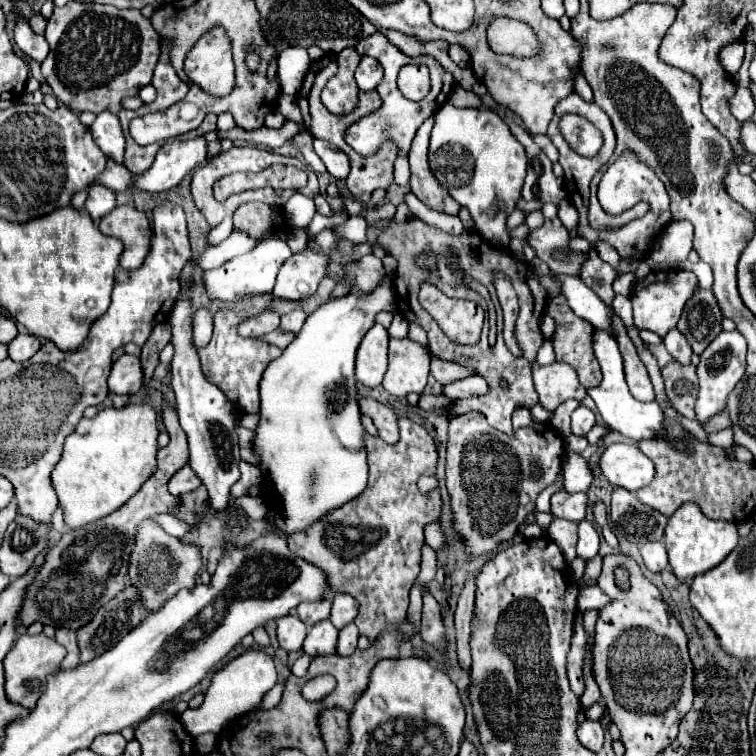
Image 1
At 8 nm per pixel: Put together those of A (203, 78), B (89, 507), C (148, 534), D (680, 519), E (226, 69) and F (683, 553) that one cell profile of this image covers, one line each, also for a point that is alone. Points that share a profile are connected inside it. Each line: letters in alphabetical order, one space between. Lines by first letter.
A E
B
C
D F

